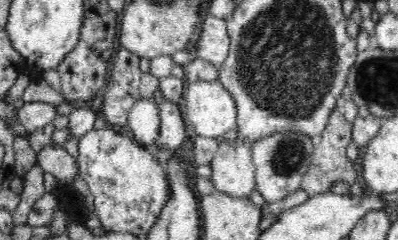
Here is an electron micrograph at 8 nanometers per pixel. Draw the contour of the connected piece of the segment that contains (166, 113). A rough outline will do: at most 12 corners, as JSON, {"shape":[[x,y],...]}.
{"shape":[[156,92],[158,148],[177,149],[185,138],[181,103]]}

